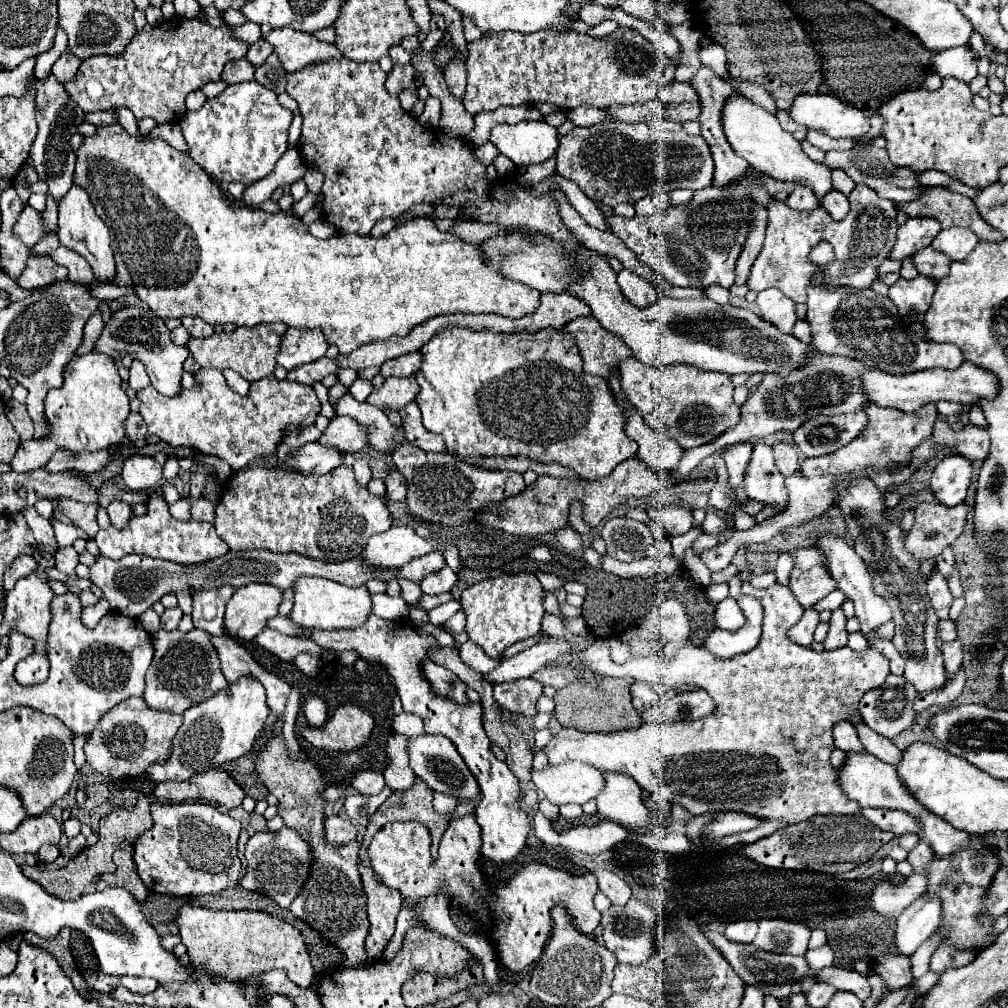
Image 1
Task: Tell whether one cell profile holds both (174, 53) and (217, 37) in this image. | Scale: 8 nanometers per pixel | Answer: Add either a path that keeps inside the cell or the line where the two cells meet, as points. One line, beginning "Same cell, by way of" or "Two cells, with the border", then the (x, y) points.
Same cell, by way of (189, 37)

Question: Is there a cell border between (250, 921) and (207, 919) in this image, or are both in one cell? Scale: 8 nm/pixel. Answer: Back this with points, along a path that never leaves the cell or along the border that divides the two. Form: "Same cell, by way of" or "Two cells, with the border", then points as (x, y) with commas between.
Same cell, by way of (234, 924)

